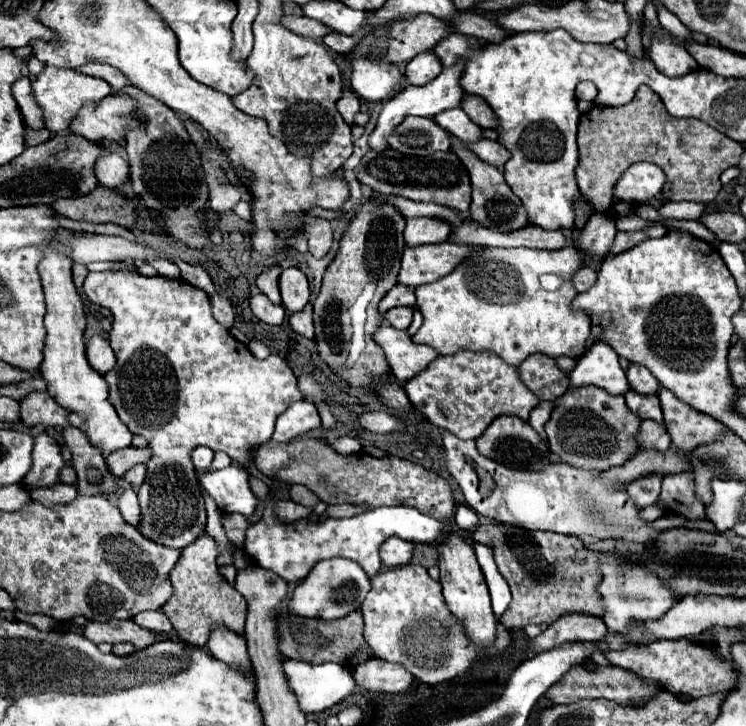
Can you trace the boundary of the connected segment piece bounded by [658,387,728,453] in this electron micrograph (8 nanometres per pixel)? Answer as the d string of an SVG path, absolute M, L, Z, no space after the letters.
M666 387L658 389L658 399L664 413L664 425L672 435L672 445L682 453L690 453L702 443L712 443L718 435L728 431L724 423L692 409Z

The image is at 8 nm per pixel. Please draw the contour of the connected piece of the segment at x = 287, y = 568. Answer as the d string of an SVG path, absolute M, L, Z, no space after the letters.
M268 495L264 501L264 513L260 521L250 525L246 531L244 551L260 567L274 571L278 577L286 579L288 583L302 581L318 561L328 557L352 559L360 563L360 567L366 571L368 577L374 577L380 571L378 549L388 537L398 535L412 543L434 543L442 533L442 523L438 519L420 513L416 507L406 507L406 505L378 507L362 515L344 517L344 519L328 517L323 522L300 519L294 523L280 521L274 513L274 505L276 501L272 499L272 495Z

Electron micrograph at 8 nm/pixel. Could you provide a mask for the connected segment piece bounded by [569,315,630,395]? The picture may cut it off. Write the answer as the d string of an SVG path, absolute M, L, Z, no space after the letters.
M598 317L592 319L592 333L596 337L594 345L578 359L574 371L569 374L570 385L598 385L608 393L624 395L628 391L628 379L620 367L620 355L604 341L600 327L596 325Z

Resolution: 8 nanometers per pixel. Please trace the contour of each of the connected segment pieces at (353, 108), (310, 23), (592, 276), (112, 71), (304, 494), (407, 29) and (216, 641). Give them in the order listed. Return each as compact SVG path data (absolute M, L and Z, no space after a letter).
M342 89L342 95L340 95L338 103L336 103L336 109L338 109L338 113L346 119L346 123L348 123L348 125L352 125L352 123L354 123L354 115L356 115L356 113L358 113L358 109L360 109L358 95L356 95L354 91Z
M284 15L282 23L292 33L298 33L298 35L308 37L308 39L322 39L324 35L330 33L330 27L326 27L324 23L308 19L308 17L300 17L300 15Z
M582 267L582 269L572 277L572 283L574 283L576 291L582 293L582 291L588 291L588 289L596 283L596 279L598 279L598 273L596 273L594 269Z
M88 63L88 65L82 65L78 71L80 71L80 73L94 75L94 77L100 77L100 79L108 81L108 83L112 85L112 89L114 89L114 91L120 91L120 89L124 89L124 87L132 85L132 83L124 77L124 73L122 73L122 71L118 71L118 69L116 69L116 67L112 67L112 65L92 65L92 63Z
M292 485L292 489L290 489L290 499L294 501L294 503L300 503L300 505L306 505L306 507L314 507L320 499L308 489L308 487L304 487L304 485Z
M418 15L410 21L392 23L388 27L387 51L381 61L408 63L418 53L434 49L436 43L448 35L450 35L448 23L432 15Z
M212 627L210 639L206 643L210 653L224 661L230 667L246 667L250 669L250 659L246 651L246 639L226 627Z

